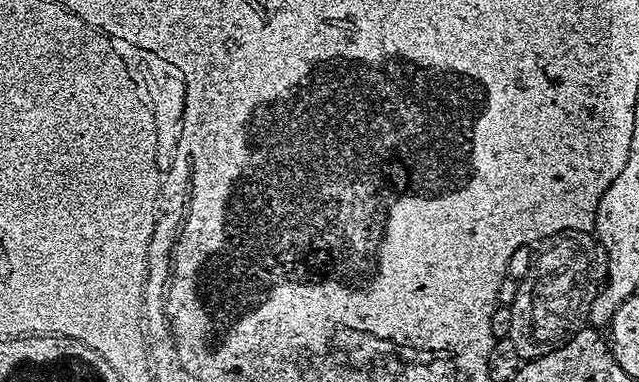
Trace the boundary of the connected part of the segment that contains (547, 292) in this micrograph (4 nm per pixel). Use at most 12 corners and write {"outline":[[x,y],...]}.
{"outline":[[586,232],[533,255],[509,306],[523,360],[548,356],[590,316]]}

